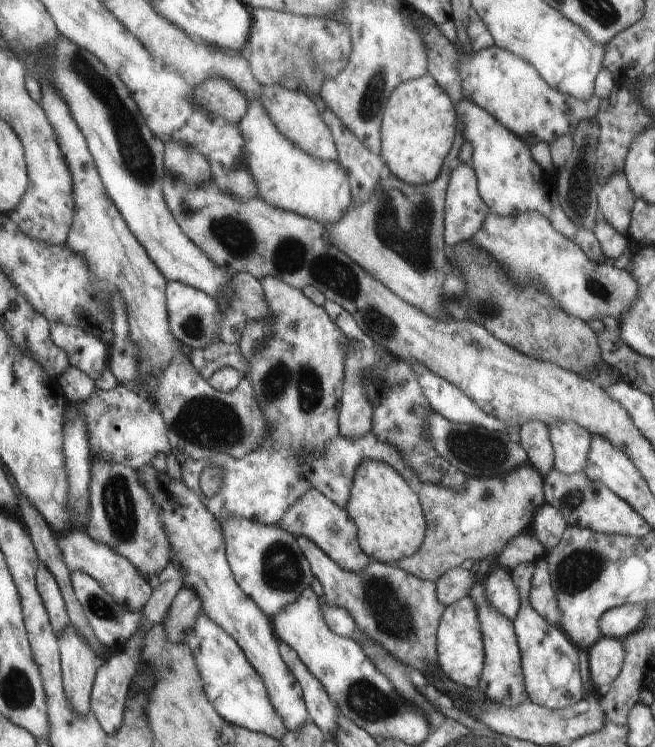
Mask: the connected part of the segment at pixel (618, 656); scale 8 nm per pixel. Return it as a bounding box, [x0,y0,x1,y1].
[587,638,625,694]

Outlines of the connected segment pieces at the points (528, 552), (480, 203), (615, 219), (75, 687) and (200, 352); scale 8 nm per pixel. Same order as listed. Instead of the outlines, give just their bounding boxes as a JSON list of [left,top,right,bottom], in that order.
[[495,532,545,572],[443,164,491,248],[597,174,637,236],[63,628,103,716],[179,340,251,380]]

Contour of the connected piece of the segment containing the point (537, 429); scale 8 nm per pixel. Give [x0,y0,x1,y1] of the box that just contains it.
[519,422,555,478]

